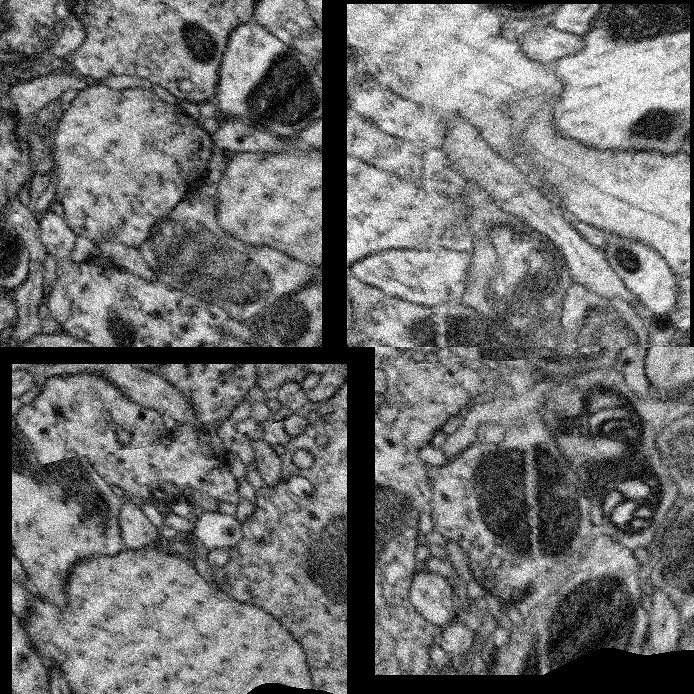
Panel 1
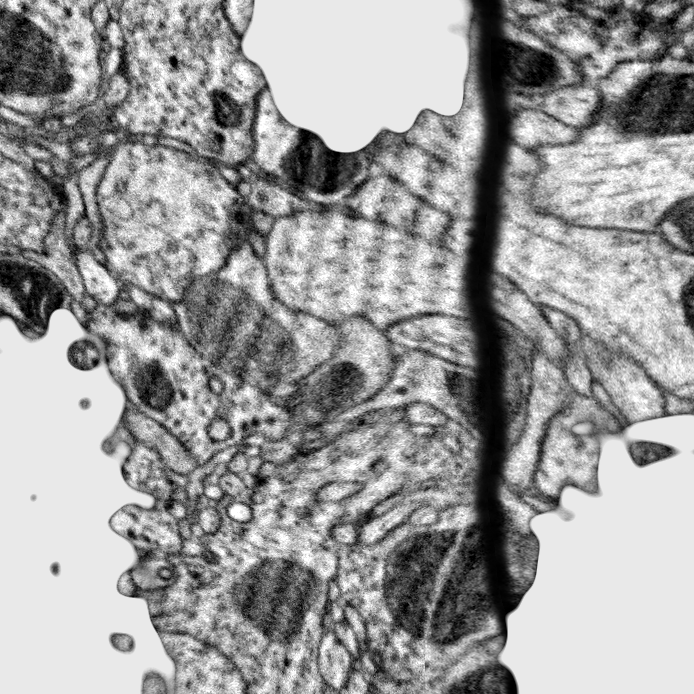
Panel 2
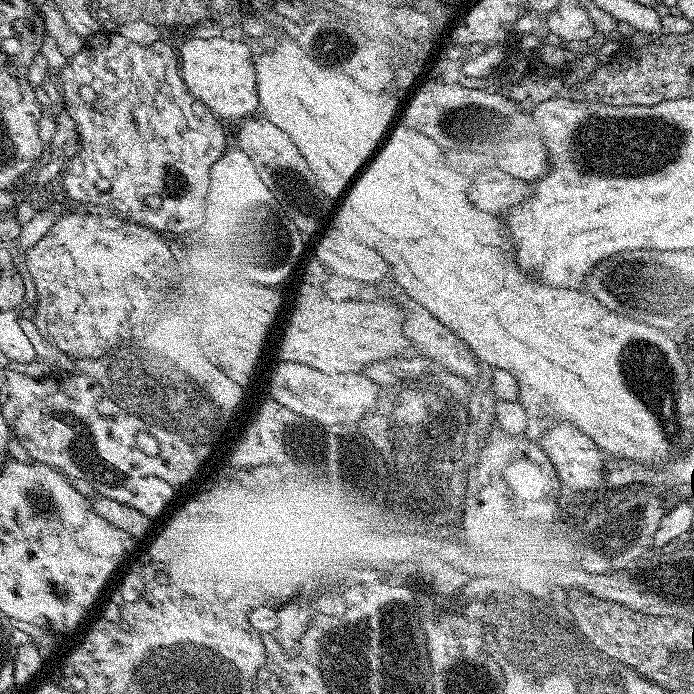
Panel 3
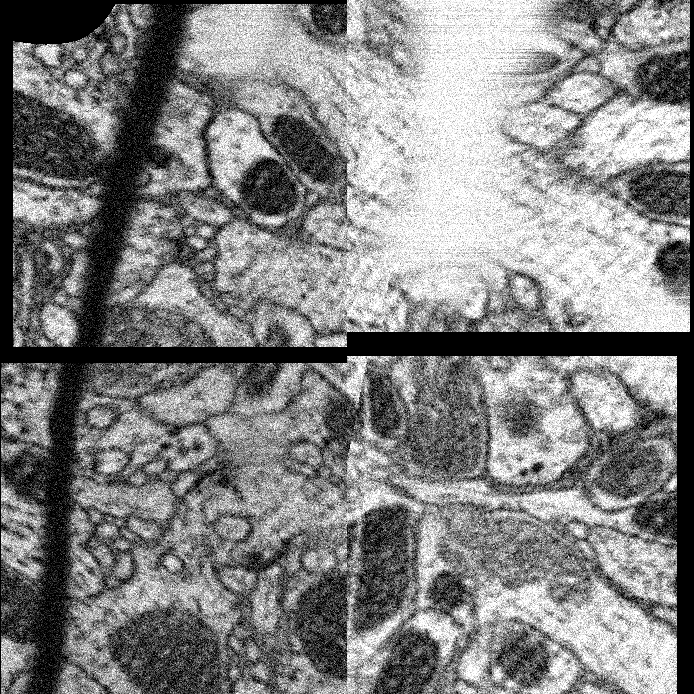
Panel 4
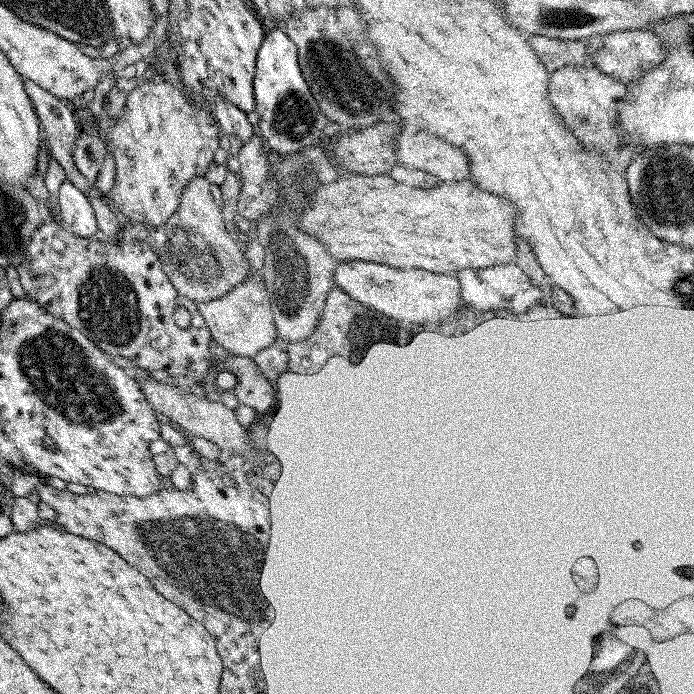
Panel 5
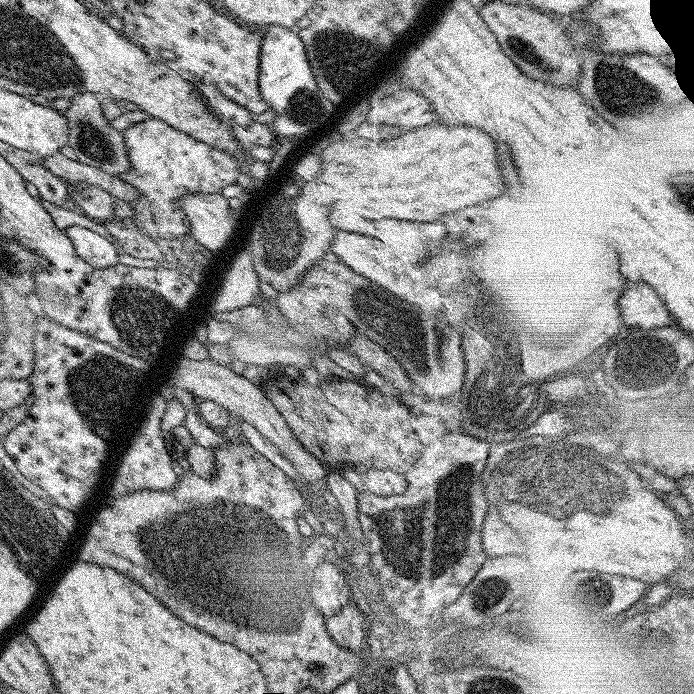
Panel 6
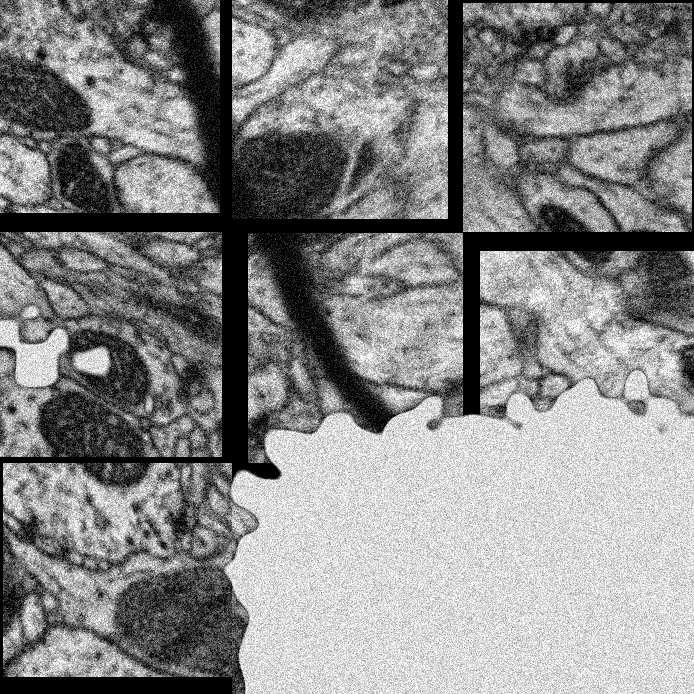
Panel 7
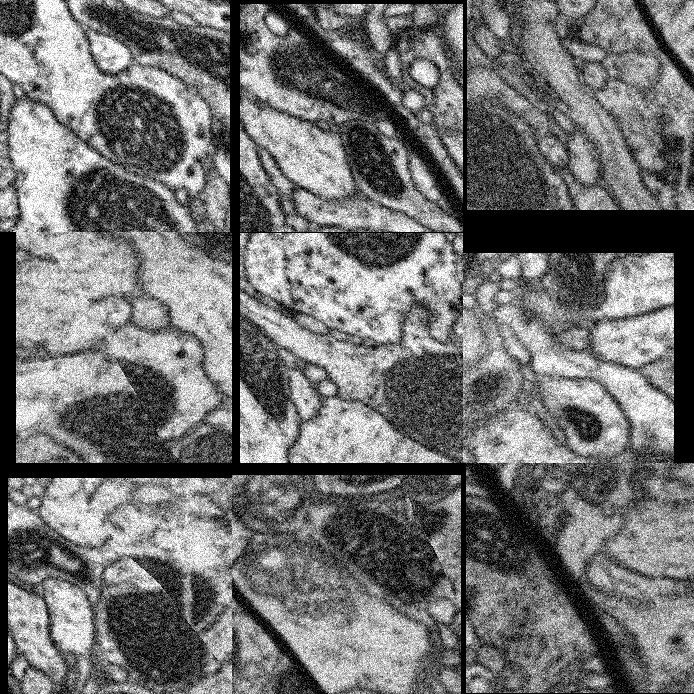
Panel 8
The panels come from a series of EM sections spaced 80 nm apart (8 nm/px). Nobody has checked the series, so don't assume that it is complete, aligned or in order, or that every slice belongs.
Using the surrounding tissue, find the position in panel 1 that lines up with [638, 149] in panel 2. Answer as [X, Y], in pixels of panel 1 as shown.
[647, 52]

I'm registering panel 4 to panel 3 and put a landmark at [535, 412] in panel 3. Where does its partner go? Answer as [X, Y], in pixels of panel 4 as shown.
[561, 317]

